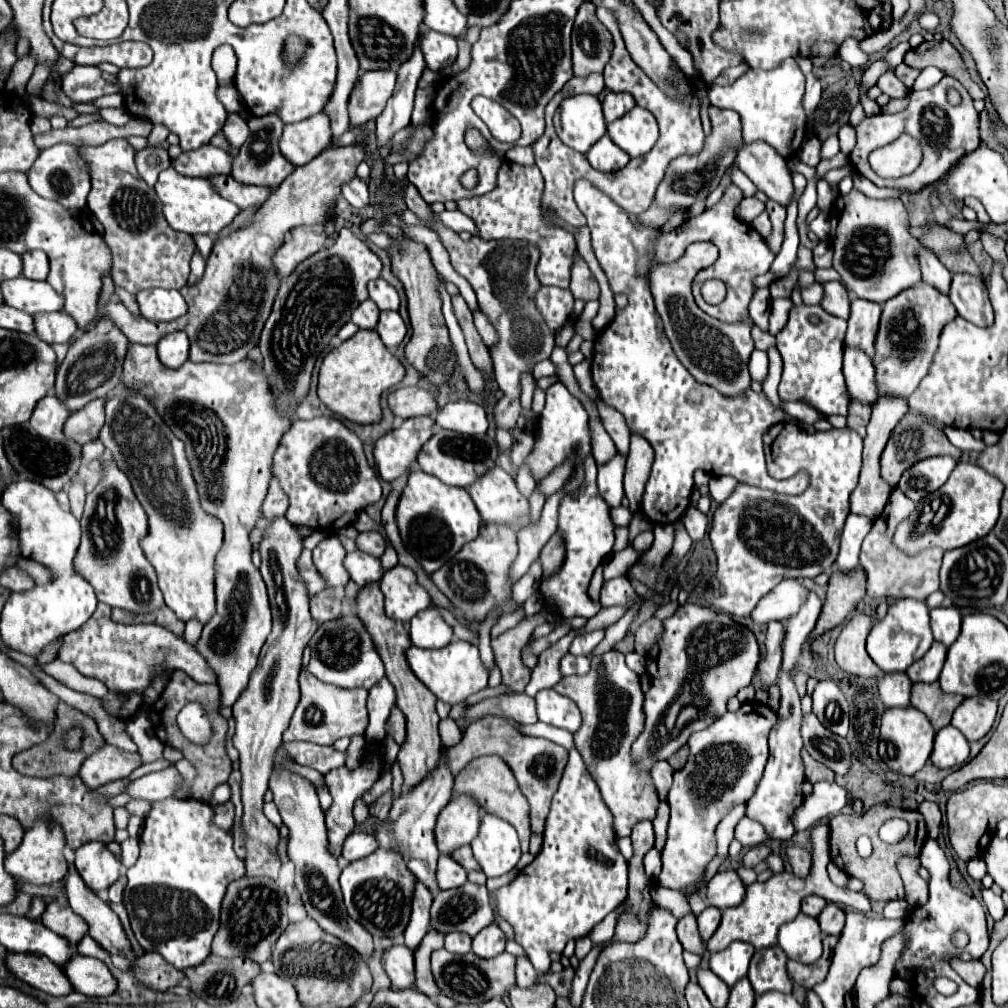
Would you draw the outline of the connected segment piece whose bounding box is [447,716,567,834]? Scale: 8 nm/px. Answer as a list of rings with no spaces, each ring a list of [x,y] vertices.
[[[485,716],[469,724],[459,744],[447,748],[447,762],[451,766],[451,772],[459,774],[475,756],[483,756],[483,754],[497,754],[513,770],[515,780],[531,806],[531,830],[541,834],[545,828],[545,818],[549,814],[551,798],[557,792],[559,780],[563,776],[563,768],[567,764],[567,750],[545,738],[523,736],[521,732],[515,730],[515,722],[511,720]]]

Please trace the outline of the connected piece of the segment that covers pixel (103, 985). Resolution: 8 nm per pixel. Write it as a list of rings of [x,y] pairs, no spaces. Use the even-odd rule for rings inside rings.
[[[75,954],[65,966],[63,966],[67,978],[71,980],[73,988],[85,996],[109,996],[117,990],[117,980],[109,972],[109,968],[89,956]]]

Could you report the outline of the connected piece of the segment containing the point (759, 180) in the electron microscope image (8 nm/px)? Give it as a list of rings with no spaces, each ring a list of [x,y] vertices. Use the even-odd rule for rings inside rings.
[[[765,142],[743,144],[737,152],[737,166],[747,178],[769,196],[769,200],[789,206],[795,186],[787,162]]]

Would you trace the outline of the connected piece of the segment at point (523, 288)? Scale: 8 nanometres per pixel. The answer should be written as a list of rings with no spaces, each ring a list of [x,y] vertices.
[[[437,222],[431,230],[441,236],[453,268],[473,286],[483,314],[499,334],[497,344],[489,348],[497,384],[505,392],[505,396],[495,404],[495,422],[499,428],[511,428],[521,416],[521,374],[531,374],[535,362],[547,360],[555,346],[555,332],[547,328],[533,300],[541,288],[535,276],[539,250],[521,240],[481,240],[477,236],[461,240],[459,234]]]

